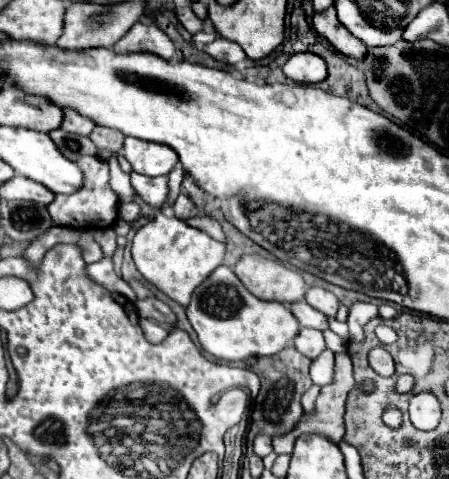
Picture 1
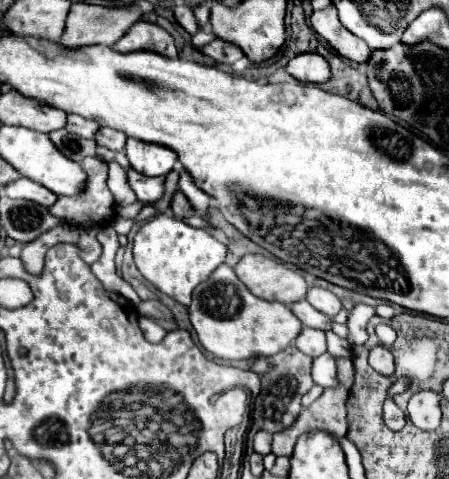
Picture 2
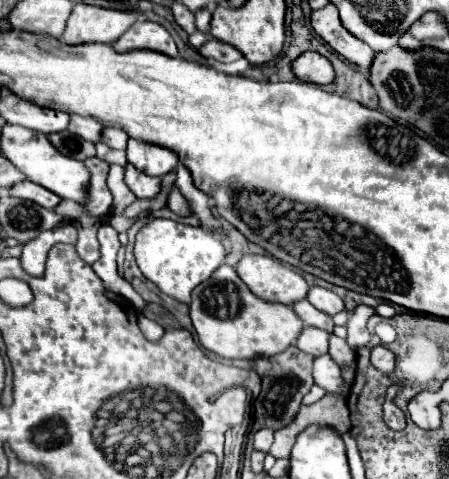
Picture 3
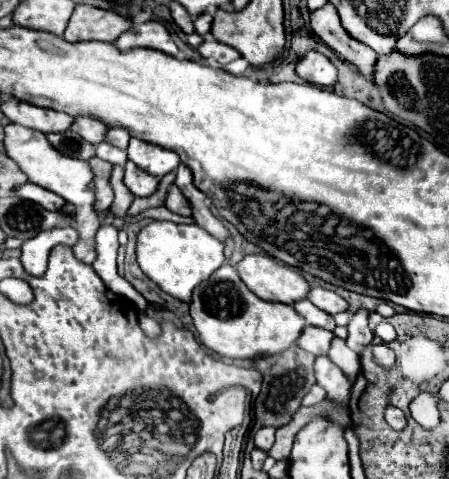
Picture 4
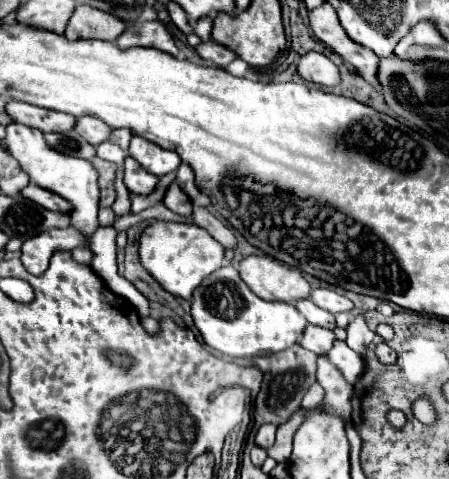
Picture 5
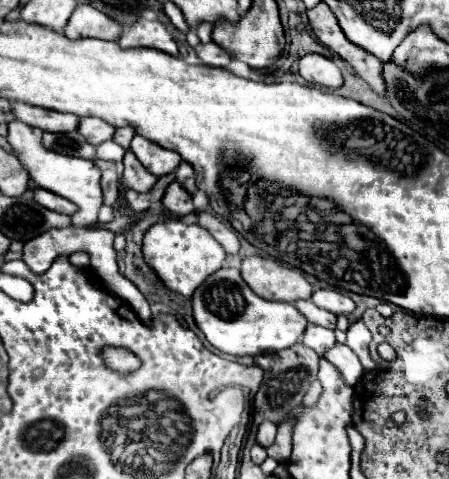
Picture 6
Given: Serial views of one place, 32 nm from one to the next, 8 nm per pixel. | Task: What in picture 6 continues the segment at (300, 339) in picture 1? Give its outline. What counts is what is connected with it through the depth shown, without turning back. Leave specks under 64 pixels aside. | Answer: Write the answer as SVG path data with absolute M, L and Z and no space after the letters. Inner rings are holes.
M308 324L306 332L304 332L304 336L302 336L302 344L308 346L308 348L312 348L314 352L318 352L318 354L322 356L328 348L332 348L332 344L336 344L334 330Z

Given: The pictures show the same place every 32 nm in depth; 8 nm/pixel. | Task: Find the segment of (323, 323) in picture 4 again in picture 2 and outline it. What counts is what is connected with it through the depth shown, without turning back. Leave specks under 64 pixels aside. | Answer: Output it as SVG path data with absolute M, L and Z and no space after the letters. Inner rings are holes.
M298 300L290 306L292 312L296 312L298 320L304 324L304 326L310 326L310 328L318 328L318 330L330 330L332 328L332 318L318 312L314 306L310 306L308 300Z

